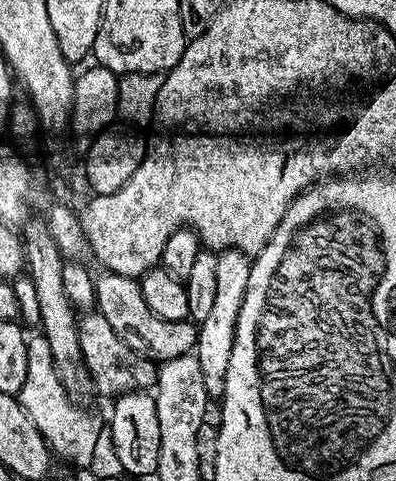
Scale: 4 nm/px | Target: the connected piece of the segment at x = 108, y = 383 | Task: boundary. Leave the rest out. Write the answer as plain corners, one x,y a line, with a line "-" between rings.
100,313
82,315
76,320
79,349
94,392
116,397
126,395
128,391
143,391
156,384
159,367
154,360
146,359
144,355
138,355
136,351
123,345
123,341
115,337
115,329
107,325
107,321

